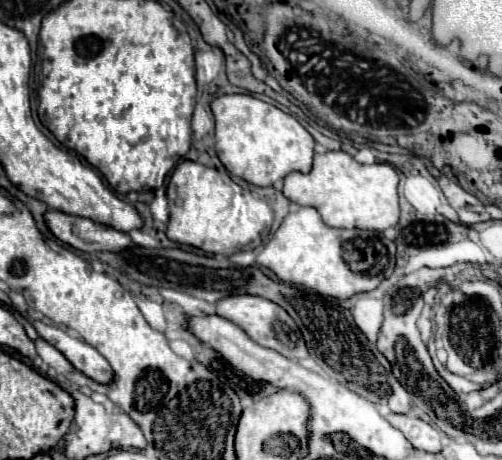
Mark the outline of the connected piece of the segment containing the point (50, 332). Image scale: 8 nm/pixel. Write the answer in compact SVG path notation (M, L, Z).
M45 323L45 333L39 333L47 343L51 343L53 347L57 347L67 361L81 371L83 375L87 375L89 379L107 385L113 379L113 369L107 363L105 357L101 357L97 353L97 349L93 349L91 345L87 345L81 339L73 339L69 333L65 333L63 329Z

